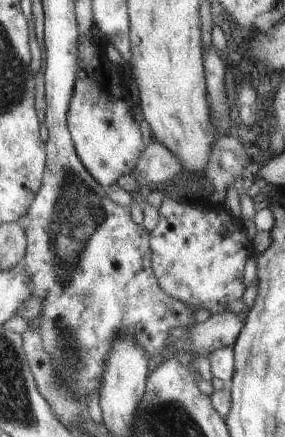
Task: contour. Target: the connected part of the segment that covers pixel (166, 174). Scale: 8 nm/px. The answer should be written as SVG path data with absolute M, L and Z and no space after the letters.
M159 142L149 143L137 157L135 167L129 175L133 177L137 186L157 188L181 172L181 165L177 157L167 151Z

